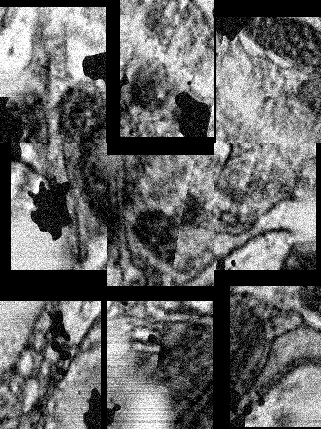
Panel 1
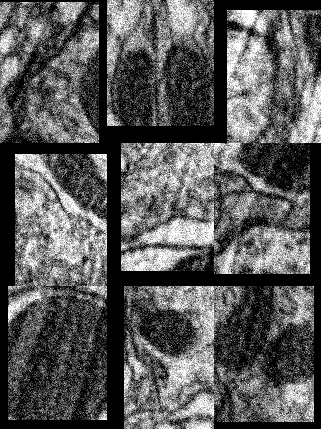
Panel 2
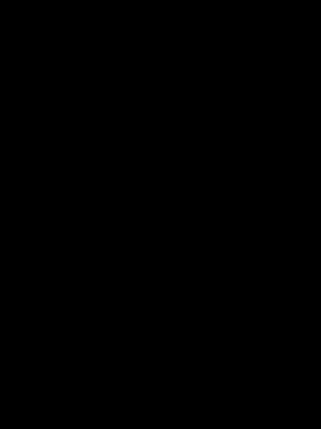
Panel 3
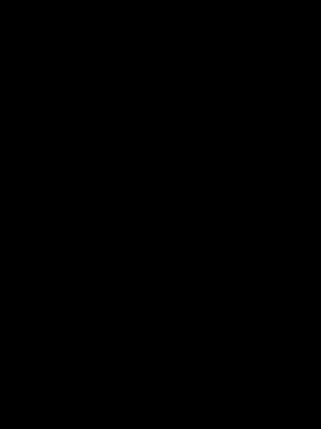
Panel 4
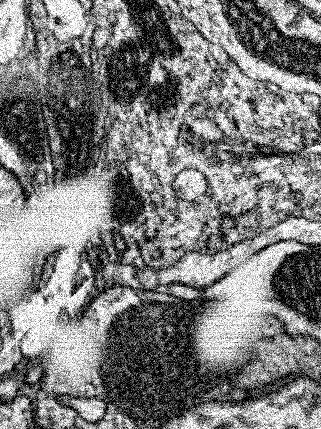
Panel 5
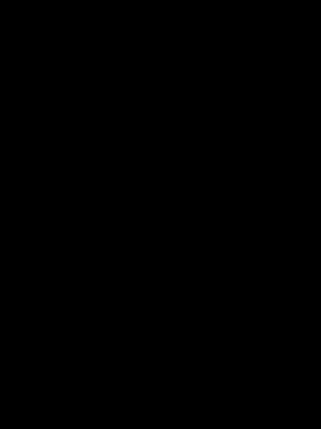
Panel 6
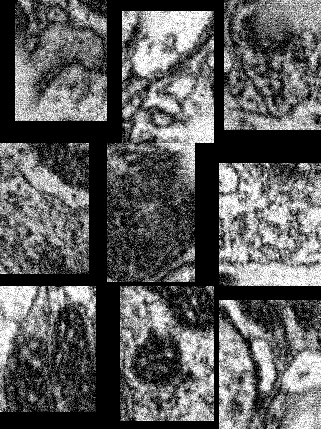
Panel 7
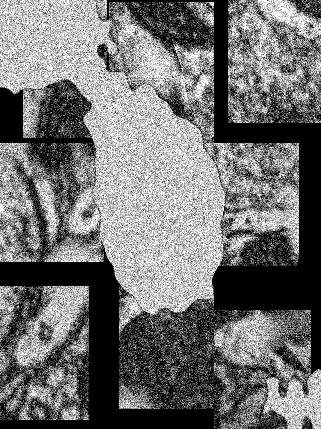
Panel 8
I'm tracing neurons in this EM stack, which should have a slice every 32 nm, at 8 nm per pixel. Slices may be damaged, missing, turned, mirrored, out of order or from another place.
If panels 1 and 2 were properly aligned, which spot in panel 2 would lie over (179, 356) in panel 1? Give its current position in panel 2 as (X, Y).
(68, 334)

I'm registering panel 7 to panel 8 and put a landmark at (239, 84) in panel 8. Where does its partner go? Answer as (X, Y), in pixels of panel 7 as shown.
(10, 233)

